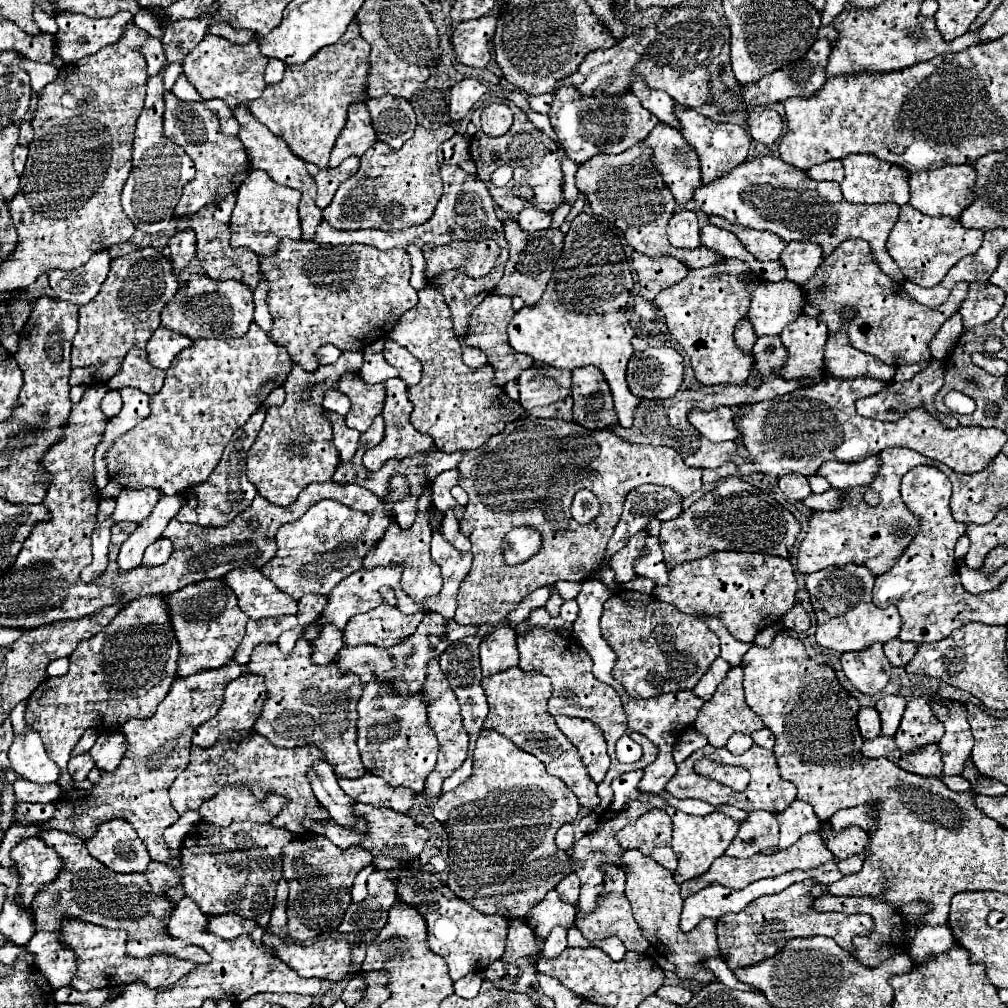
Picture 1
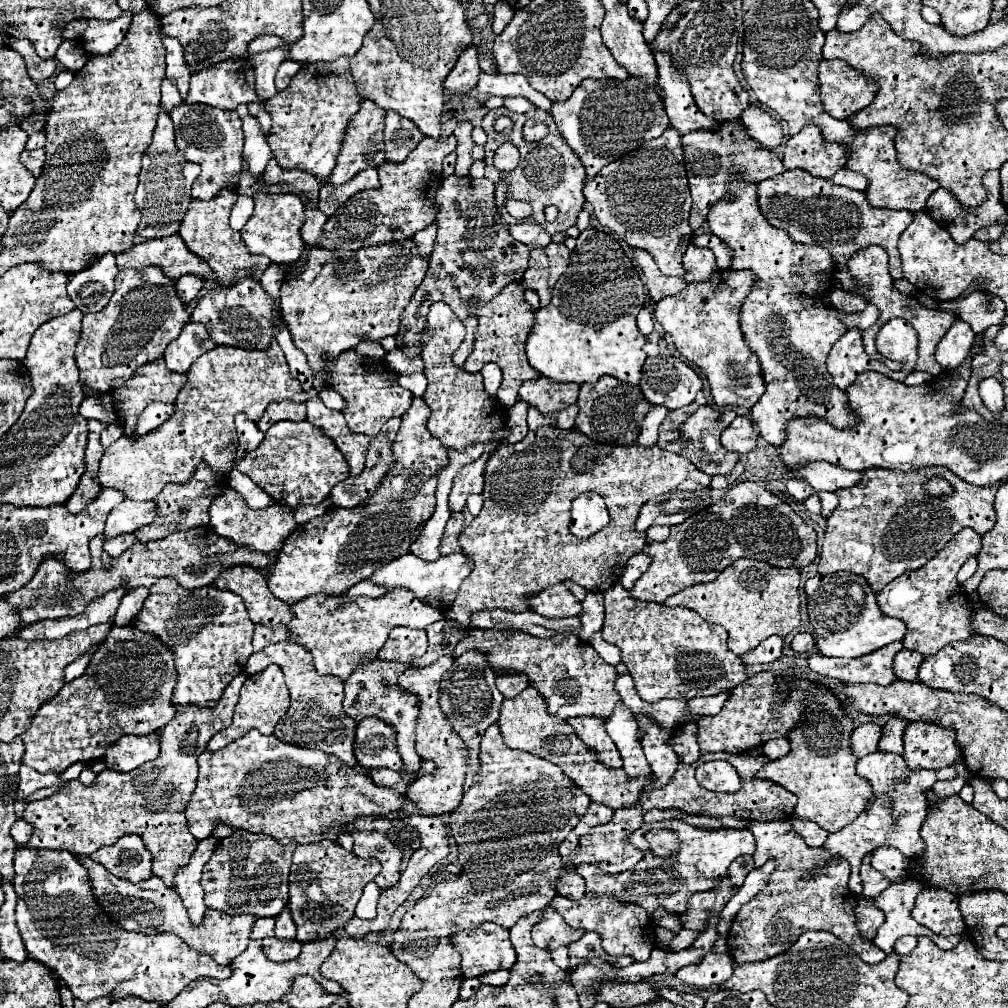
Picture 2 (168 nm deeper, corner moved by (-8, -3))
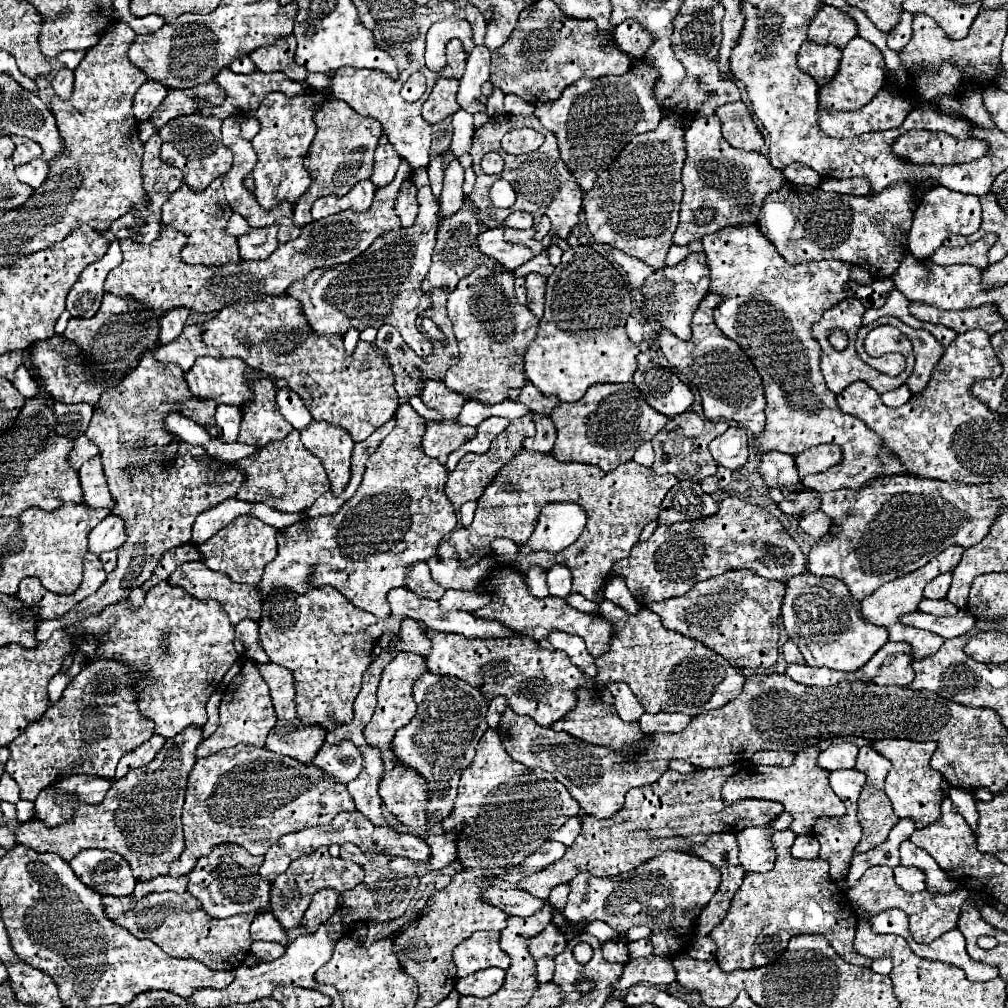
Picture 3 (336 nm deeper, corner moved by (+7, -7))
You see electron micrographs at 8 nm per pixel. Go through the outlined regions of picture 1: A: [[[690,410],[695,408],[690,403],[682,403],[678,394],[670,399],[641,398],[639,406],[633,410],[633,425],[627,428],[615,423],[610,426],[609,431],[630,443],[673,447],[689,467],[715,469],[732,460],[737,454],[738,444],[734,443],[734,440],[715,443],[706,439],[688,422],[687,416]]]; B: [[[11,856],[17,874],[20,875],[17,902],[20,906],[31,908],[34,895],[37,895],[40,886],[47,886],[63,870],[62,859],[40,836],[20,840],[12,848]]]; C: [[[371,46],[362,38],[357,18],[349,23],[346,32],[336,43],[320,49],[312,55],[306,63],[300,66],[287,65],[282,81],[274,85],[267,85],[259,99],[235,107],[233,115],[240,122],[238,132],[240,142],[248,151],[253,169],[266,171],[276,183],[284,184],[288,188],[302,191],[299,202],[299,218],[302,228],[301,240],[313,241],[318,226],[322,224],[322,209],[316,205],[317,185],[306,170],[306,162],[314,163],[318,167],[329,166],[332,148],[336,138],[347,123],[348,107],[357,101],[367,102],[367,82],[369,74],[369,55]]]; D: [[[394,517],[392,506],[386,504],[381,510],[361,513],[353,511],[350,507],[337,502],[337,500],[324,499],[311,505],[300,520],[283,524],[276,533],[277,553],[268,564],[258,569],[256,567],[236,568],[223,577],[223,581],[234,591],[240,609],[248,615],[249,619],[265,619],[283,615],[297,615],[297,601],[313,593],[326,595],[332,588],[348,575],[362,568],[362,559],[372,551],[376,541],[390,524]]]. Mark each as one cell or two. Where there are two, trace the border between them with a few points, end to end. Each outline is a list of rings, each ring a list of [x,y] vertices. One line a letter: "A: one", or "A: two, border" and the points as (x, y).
A: one
B: one
C: two, border (247, 104), (247, 110), (255, 118), (277, 134), (296, 155), (307, 161)
D: two, border (260, 569), (271, 582), (296, 601)

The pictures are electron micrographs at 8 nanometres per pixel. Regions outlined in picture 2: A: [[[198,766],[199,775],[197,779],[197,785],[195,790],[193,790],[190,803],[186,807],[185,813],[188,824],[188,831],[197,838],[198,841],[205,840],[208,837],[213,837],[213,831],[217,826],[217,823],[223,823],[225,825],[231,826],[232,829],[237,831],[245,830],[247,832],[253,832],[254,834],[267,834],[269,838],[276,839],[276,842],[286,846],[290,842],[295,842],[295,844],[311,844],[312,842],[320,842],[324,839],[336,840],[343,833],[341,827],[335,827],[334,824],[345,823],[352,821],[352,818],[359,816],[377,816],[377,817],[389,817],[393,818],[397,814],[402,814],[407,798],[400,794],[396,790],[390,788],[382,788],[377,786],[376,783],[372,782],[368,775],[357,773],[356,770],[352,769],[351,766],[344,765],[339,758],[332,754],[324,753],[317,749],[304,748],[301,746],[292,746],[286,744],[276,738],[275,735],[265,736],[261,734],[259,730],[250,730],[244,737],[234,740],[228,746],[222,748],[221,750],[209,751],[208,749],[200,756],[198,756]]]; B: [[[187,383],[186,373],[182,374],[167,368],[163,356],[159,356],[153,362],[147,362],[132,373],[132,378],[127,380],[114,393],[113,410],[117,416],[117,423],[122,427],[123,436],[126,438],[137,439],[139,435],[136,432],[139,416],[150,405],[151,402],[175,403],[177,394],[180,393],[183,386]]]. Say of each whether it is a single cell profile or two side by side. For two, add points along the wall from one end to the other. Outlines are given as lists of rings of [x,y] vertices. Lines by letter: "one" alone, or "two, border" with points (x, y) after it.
A: one
B: one

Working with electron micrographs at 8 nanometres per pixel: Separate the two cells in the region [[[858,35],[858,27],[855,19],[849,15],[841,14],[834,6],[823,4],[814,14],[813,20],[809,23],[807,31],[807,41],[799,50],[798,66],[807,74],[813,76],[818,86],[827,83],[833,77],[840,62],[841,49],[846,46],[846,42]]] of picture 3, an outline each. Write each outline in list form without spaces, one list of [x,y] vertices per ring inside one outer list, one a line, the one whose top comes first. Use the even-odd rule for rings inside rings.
[[[823,4],[809,23],[807,41],[842,49],[857,35],[855,19],[841,14],[834,6]]]
[[[805,41],[799,50],[798,66],[813,76],[818,86],[833,77],[840,62],[841,49],[830,45]]]

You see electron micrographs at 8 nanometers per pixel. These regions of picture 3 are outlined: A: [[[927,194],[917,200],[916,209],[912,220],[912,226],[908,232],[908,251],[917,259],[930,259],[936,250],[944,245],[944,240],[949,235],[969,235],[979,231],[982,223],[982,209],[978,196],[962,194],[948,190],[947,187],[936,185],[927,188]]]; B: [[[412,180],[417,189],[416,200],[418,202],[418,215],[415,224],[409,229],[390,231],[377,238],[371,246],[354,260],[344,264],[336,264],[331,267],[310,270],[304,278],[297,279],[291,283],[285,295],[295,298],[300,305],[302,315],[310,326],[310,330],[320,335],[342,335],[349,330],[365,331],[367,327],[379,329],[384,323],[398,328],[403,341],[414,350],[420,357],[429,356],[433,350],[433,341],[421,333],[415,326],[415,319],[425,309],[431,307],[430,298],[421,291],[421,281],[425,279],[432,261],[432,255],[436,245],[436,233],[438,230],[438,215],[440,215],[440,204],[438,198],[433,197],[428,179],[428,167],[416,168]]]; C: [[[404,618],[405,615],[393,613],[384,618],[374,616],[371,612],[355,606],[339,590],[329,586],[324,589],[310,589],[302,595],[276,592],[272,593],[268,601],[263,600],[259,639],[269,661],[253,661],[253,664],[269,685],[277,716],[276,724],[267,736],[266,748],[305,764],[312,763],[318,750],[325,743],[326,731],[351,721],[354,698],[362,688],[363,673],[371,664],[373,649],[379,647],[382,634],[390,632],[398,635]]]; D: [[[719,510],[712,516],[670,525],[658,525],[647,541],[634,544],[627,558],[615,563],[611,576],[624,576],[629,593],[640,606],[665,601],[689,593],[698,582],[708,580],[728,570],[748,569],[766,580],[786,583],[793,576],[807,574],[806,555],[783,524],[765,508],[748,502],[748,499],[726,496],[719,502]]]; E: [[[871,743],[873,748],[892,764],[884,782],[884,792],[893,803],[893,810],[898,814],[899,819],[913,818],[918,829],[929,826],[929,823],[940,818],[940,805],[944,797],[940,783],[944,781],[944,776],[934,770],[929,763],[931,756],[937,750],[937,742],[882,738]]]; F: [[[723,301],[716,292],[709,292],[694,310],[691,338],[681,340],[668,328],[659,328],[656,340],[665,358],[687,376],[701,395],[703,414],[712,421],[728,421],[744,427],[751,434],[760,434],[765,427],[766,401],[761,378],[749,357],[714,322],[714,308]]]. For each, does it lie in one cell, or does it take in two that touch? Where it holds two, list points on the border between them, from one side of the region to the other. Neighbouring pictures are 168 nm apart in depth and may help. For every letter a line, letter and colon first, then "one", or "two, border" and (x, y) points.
A: one
B: one
C: two, border (269, 661), (283, 665), (293, 673), (296, 715), (304, 723), (319, 724), (325, 731)
D: one
E: one
F: one

